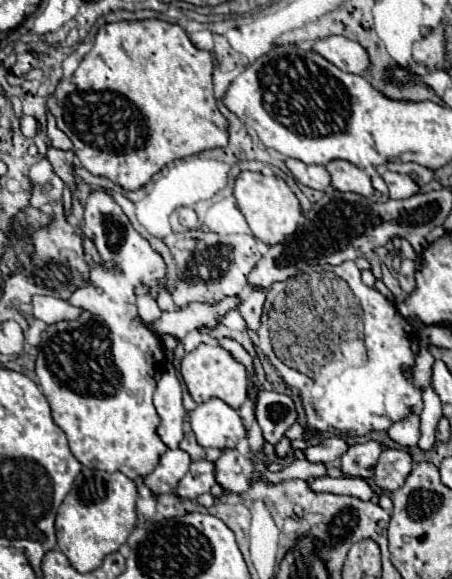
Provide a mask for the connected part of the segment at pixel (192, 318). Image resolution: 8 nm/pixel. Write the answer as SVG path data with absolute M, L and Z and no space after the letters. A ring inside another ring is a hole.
M224 298L216 306L194 302L188 308L174 310L174 312L164 312L158 322L146 324L146 326L150 330L154 330L158 336L172 334L174 338L182 340L190 330L196 330L196 328L202 328L202 326L214 328L216 322L218 322L218 316L232 310L238 302L240 302L240 298Z

